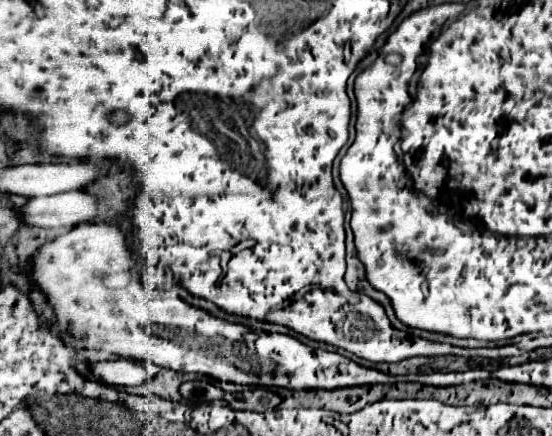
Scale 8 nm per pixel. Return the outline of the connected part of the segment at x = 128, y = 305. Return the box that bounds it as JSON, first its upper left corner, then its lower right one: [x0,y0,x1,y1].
[32,224,458,390]

